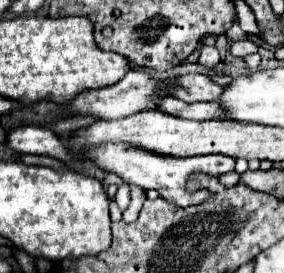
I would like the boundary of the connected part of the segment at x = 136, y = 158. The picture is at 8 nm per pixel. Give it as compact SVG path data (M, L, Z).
M106 144L106 148L94 148L90 158L106 172L114 172L130 184L136 184L144 190L158 190L162 198L182 208L196 204L196 192L188 192L186 182L194 172L202 172L208 176L220 176L226 172L234 172L234 158L220 154L194 156L194 158L172 158L172 156L150 156L150 152L142 152L136 148L126 148L126 144Z

